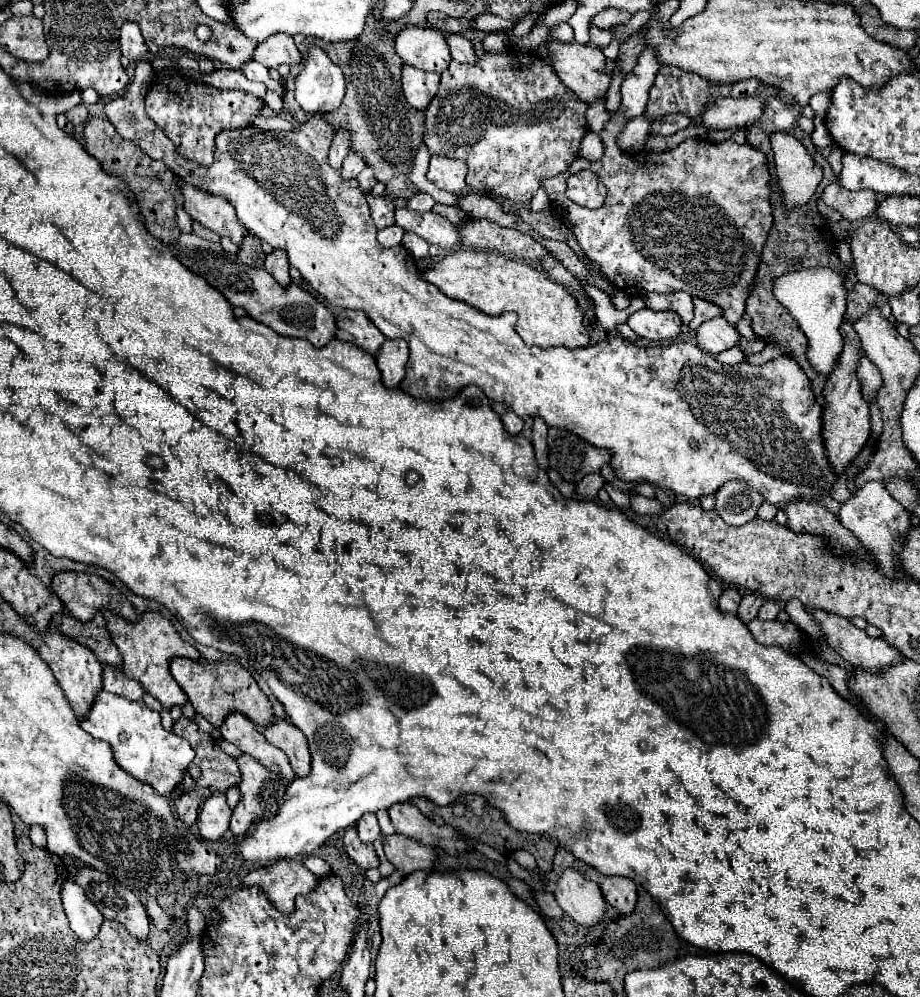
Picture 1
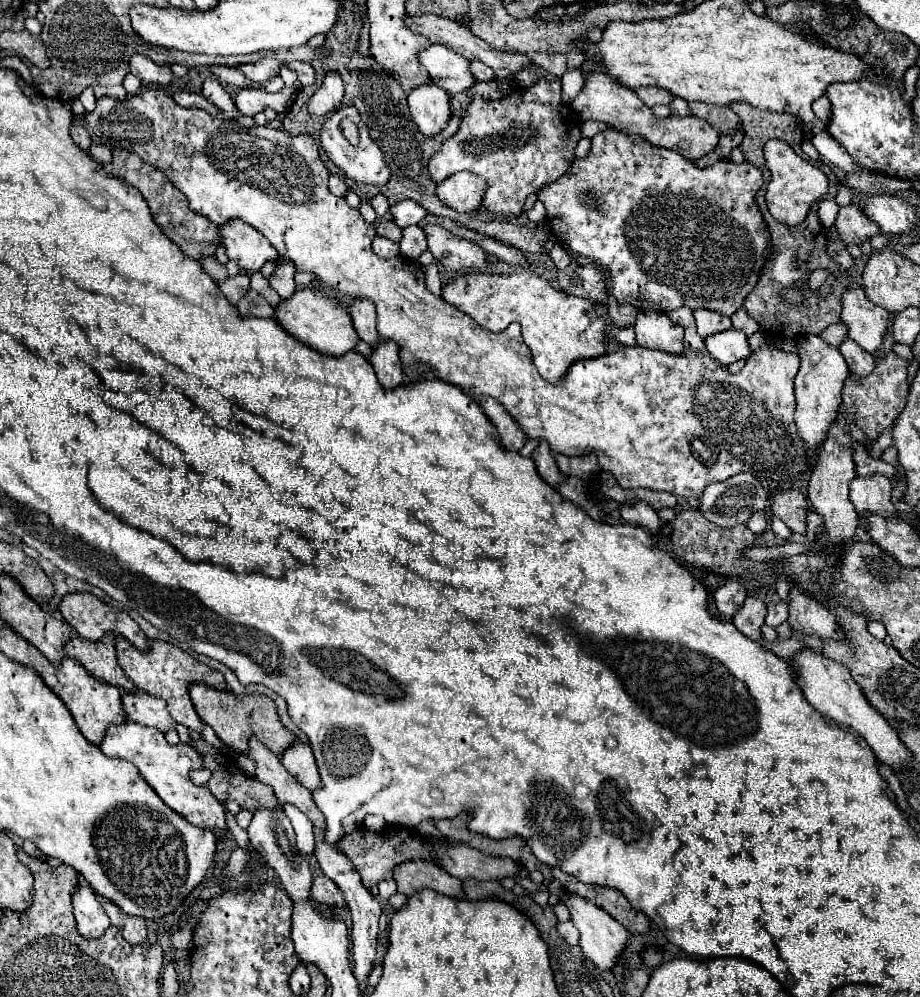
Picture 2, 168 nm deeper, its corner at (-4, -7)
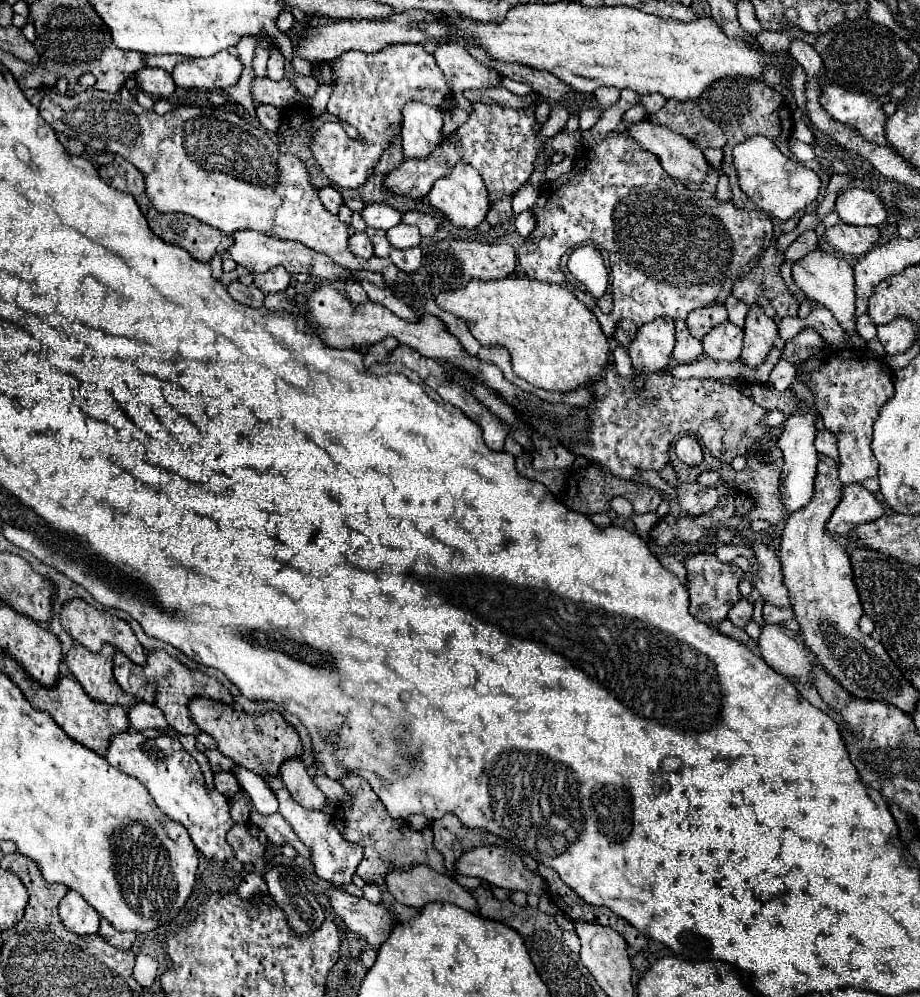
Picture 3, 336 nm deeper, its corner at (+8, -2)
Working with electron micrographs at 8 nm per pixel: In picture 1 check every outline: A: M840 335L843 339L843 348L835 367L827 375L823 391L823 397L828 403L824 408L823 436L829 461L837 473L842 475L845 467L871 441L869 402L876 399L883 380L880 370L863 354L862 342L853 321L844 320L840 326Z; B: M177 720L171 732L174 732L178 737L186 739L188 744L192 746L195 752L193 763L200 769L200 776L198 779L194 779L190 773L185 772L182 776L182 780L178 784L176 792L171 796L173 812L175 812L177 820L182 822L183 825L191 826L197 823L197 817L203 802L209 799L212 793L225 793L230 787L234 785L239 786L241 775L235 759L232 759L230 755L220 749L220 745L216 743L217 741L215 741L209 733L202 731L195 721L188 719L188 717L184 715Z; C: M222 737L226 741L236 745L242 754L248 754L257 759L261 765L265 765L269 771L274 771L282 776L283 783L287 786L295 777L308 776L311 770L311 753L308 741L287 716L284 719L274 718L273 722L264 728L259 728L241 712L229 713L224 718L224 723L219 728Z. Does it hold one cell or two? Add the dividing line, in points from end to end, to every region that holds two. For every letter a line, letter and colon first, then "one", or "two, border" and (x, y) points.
A: two, border (863, 354), (857, 365), (856, 376), (860, 384), (861, 394), (868, 402)
B: one
C: two, border (260, 729), (261, 734), (287, 757), (290, 767), (297, 776)

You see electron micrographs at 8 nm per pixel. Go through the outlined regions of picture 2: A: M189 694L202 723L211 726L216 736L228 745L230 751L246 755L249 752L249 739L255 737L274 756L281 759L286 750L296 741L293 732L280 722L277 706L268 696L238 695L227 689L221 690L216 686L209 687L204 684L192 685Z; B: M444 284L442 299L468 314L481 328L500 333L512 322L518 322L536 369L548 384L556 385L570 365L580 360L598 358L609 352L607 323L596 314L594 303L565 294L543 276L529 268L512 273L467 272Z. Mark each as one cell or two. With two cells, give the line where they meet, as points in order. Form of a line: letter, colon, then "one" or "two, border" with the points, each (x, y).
A: one
B: one

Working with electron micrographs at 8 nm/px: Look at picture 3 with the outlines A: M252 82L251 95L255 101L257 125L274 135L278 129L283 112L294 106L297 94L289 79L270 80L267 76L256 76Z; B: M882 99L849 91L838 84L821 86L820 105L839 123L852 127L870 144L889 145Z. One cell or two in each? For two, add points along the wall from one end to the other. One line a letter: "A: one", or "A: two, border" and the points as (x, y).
A: two, border (256, 103), (273, 104), (283, 111)
B: one

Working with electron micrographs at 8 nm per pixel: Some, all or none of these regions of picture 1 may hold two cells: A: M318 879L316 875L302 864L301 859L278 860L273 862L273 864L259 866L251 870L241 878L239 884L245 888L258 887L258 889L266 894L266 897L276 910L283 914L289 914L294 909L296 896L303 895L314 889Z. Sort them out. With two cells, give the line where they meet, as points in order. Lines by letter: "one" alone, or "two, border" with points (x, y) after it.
A: one

